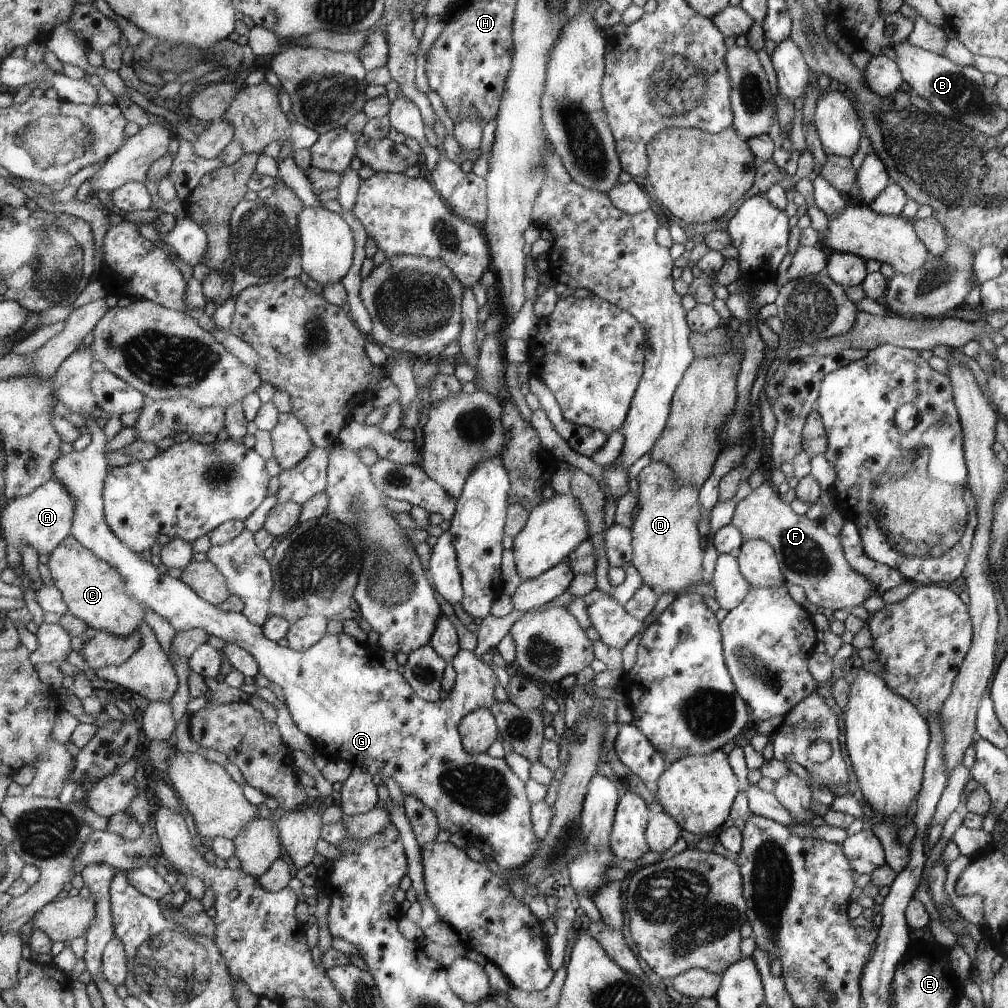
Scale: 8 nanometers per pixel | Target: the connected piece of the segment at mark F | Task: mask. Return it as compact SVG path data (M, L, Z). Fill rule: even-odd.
M765 480L735 506L731 524L740 530L745 541L760 539L775 547L786 582L802 586L809 604L826 610L850 610L877 594L864 575L852 570L841 542L826 532L823 521L794 513L789 504L780 500L770 480Z

